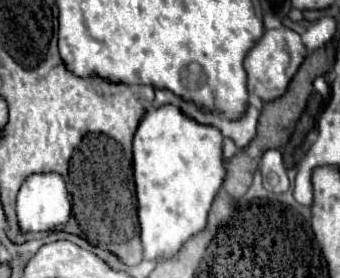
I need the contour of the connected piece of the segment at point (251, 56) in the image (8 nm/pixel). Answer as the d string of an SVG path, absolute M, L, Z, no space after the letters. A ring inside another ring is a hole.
M281 26L281 28L275 28L275 30L265 30L261 40L245 56L243 66L245 66L245 72L247 72L249 92L257 94L263 102L279 98L287 90L289 80L293 78L293 74L297 72L297 68L301 66L305 56L307 56L307 48L301 42L301 36L297 32L293 32L291 28Z

